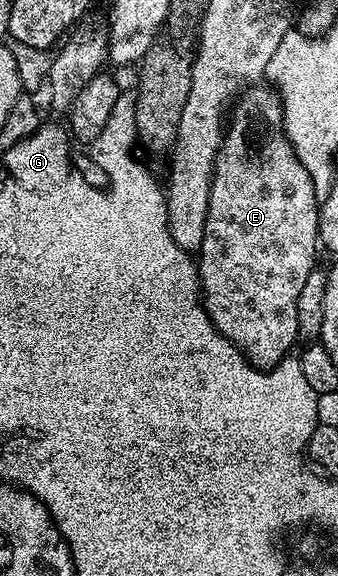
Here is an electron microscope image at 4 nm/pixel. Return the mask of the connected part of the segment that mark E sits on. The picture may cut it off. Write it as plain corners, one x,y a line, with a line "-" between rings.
256,84
253,90
245,89
239,95
238,101
231,107
230,117
226,122
224,138
220,142
220,150
216,153
216,164
212,168
212,183
210,184
210,200
206,212
206,224
204,225
204,239
198,251
198,273
200,276
200,288
203,291
202,305
210,316
214,328
226,340
230,340
244,354
245,358
253,366
271,368
277,366
281,359
289,357
291,348
300,338
298,328
298,296
306,285
306,279
310,272
317,269
316,250
320,241
318,232
318,220
320,219
320,202
315,194
314,184
307,174
306,168
300,163
295,154
295,148
284,130
284,107
282,99
275,89
264,84

